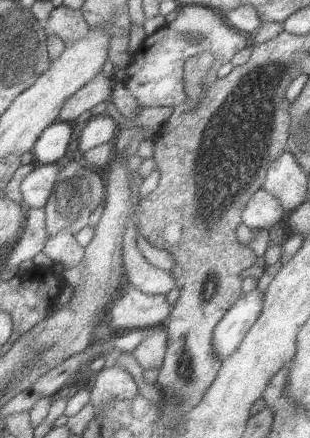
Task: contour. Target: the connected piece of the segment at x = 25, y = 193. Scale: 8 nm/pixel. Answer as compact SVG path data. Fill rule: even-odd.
M48 163L48 165L36 165L34 171L30 171L22 183L22 203L28 205L30 209L40 209L46 205L48 195L52 193L56 179L60 175L60 165L62 163Z

